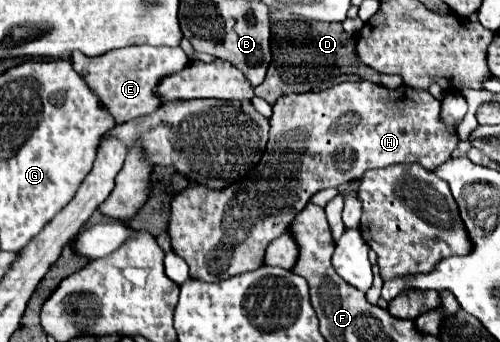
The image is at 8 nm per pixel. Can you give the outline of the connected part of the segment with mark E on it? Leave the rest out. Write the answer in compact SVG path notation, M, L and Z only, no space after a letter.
M124 47L98 57L88 59L80 51L72 53L74 69L84 77L92 91L102 99L102 103L112 111L116 123L126 123L130 119L148 115L160 107L160 99L154 95L156 83L172 73L182 71L188 65L188 57L180 47Z

